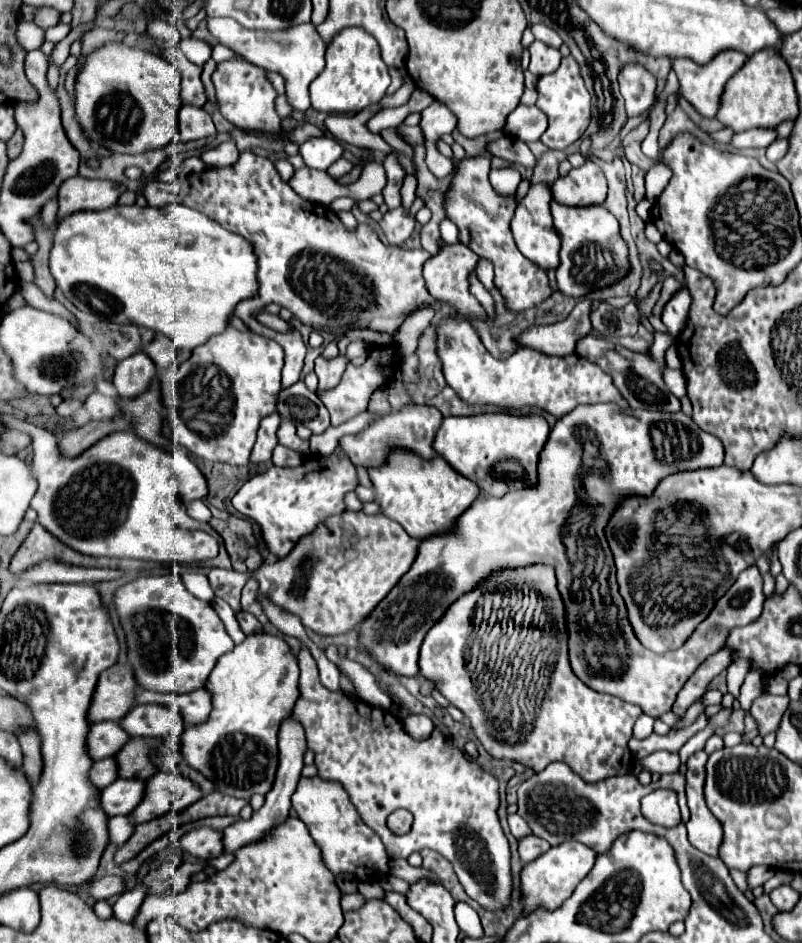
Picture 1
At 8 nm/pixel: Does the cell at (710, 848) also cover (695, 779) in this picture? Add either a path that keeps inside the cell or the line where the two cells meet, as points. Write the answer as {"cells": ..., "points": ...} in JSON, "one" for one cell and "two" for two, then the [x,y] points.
{"cells":"one","points":[[705,815]]}

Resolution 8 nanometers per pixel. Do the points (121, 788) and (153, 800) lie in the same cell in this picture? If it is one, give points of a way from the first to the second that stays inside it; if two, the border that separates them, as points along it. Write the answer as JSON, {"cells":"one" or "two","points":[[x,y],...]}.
{"cells":"two","points":[[129,816],[129,814],[132,814],[132,811],[136,809],[136,807],[144,800],[145,782]]}

